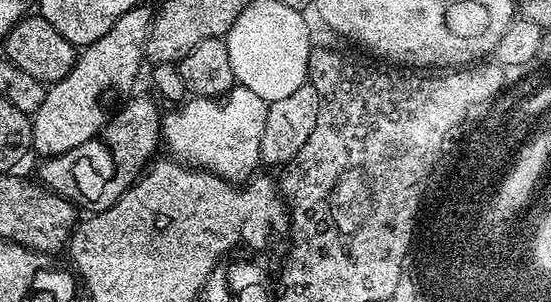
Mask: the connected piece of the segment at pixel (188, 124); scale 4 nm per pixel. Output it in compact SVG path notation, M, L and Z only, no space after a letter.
M239 84L223 97L192 96L163 115L161 141L179 163L242 184L259 169L260 139L268 108L266 100Z

